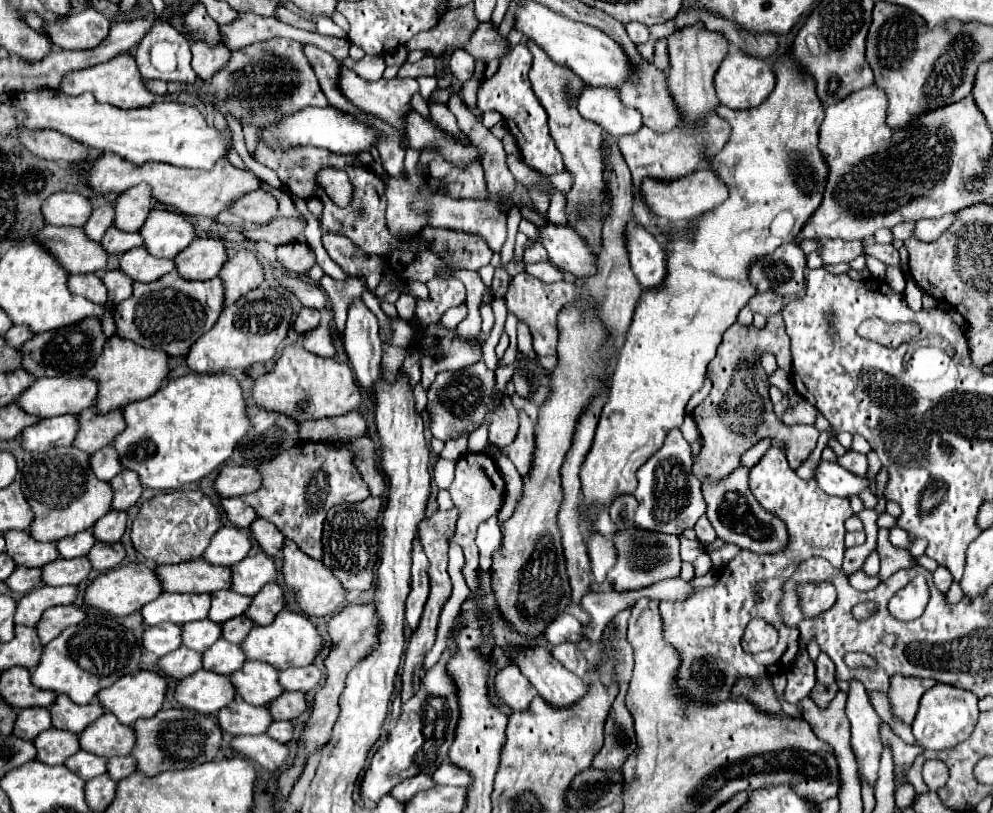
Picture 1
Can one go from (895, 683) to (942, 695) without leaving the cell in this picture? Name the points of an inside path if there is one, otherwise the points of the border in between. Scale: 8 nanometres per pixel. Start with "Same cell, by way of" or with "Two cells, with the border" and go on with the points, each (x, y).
Two cells, with the border (911, 725), (916, 717), (924, 692), (935, 686), (935, 683)

